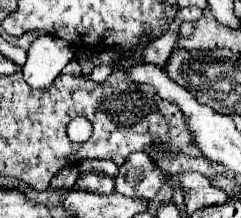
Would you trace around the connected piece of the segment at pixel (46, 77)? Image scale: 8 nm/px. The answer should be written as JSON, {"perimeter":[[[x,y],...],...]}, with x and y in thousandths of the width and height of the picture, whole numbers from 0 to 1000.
{"perimeter":[[[170,156],[112,229],[112,284],[87,330],[129,404],[178,413],[220,385],[220,367],[303,257],[311,220],[295,193],[220,156]]]}

